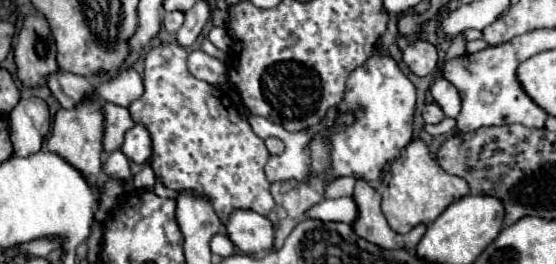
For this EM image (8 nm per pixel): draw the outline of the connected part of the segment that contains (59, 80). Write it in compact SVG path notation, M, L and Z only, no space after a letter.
M58 68L54 74L46 76L46 86L50 88L50 92L56 96L56 100L64 108L74 108L80 100L84 100L86 96L92 96L92 92L94 92L92 82L88 78L70 74L62 68Z

